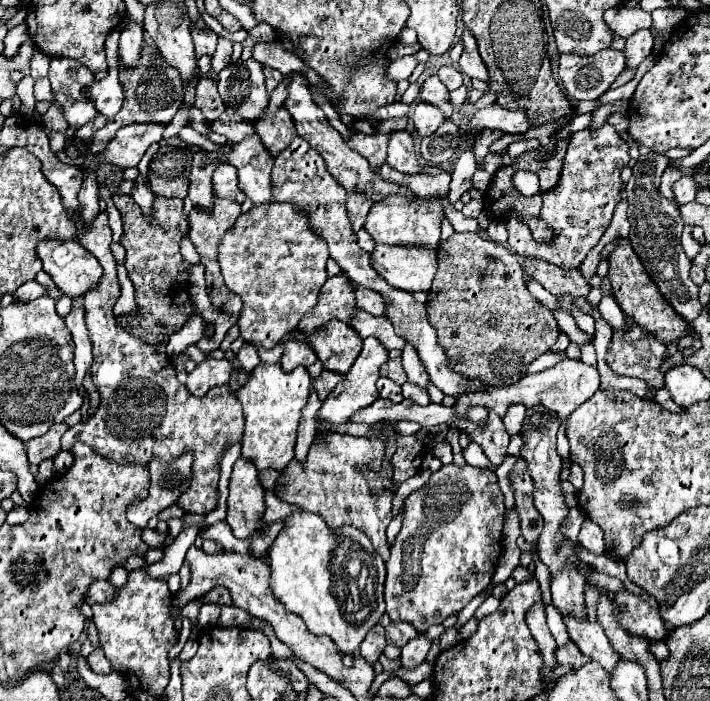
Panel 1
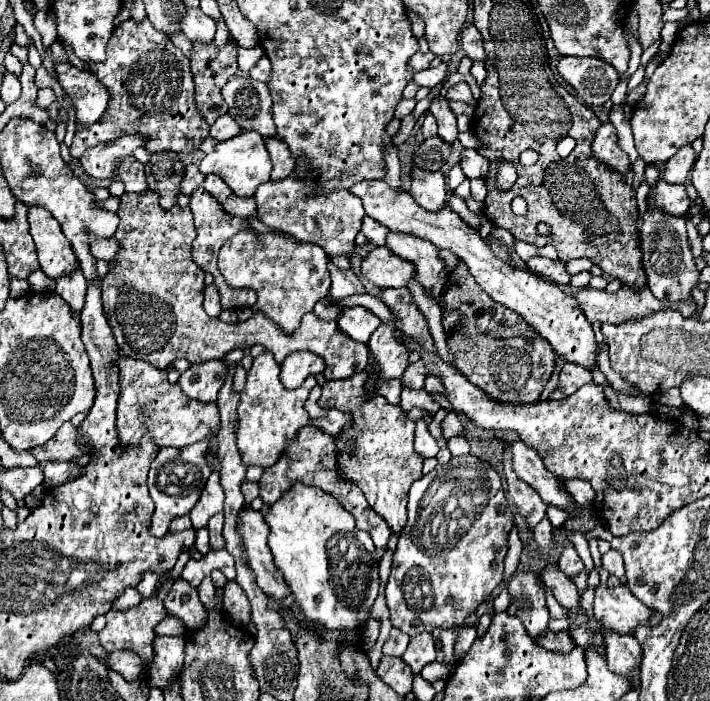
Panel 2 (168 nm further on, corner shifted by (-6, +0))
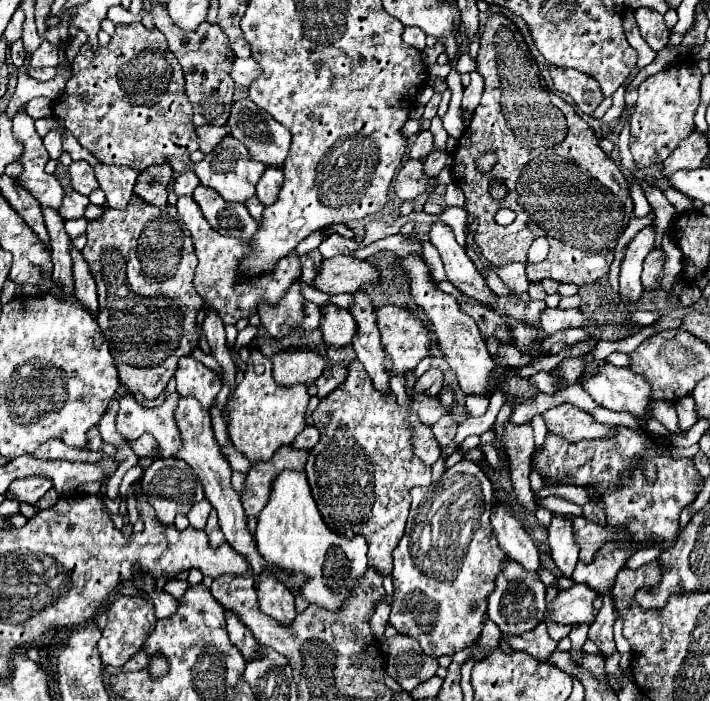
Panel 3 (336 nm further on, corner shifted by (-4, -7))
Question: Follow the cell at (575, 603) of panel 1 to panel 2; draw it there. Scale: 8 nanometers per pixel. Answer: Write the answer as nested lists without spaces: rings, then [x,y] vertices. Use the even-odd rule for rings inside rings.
[[[568,543],[563,549],[557,565],[559,565],[559,569],[561,569],[567,577],[573,577],[573,575],[577,575],[577,573],[581,573],[581,571],[585,569],[581,557],[577,555],[577,551],[575,551],[575,547],[573,547],[571,543]]]

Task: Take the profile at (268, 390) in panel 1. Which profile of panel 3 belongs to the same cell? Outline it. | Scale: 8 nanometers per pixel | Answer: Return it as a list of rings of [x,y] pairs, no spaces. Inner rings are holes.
[[[257,348],[251,350],[251,358],[245,370],[245,378],[241,384],[237,384],[233,398],[229,400],[229,438],[233,442],[233,446],[237,448],[237,452],[241,452],[251,464],[257,464],[257,460],[269,460],[269,456],[273,456],[273,452],[283,446],[283,444],[291,444],[295,440],[297,434],[303,432],[305,428],[305,408],[309,402],[309,392],[305,384],[297,384],[297,386],[279,386],[273,380],[271,374],[271,360],[267,360]]]

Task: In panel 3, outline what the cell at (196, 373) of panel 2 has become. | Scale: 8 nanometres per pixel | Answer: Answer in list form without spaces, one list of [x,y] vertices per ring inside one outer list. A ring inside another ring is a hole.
[[[195,358],[179,360],[175,380],[177,380],[177,392],[181,396],[197,398],[205,410],[211,408],[215,396],[221,390],[219,376],[201,362],[197,362]]]

